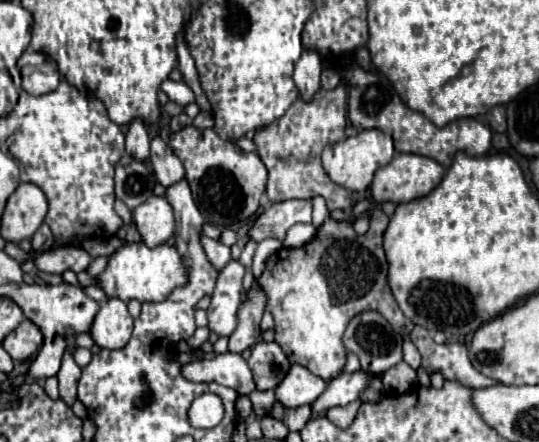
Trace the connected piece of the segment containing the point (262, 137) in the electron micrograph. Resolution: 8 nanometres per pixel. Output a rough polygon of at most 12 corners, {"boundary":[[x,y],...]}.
{"boundary":[[346,85],[298,97],[256,131],[272,203],[324,197],[352,207],[352,191],[320,163],[346,139]]}

